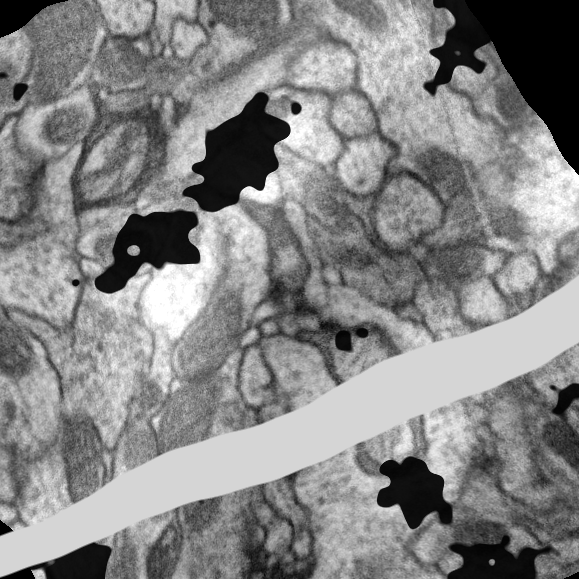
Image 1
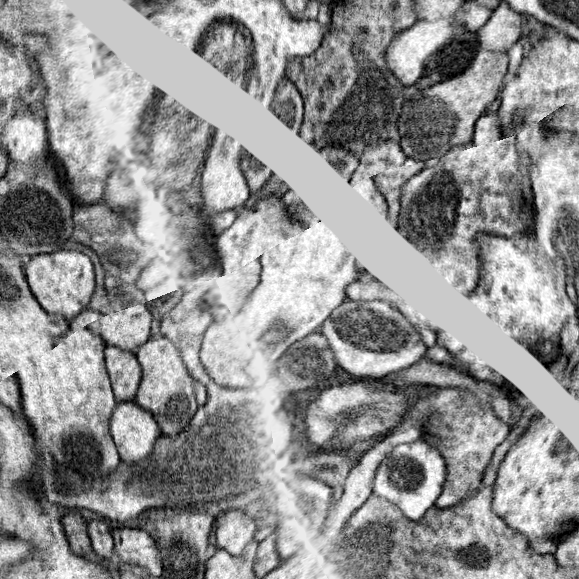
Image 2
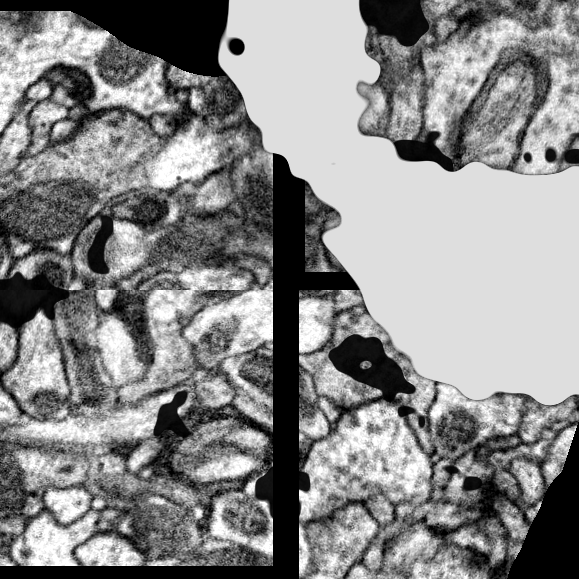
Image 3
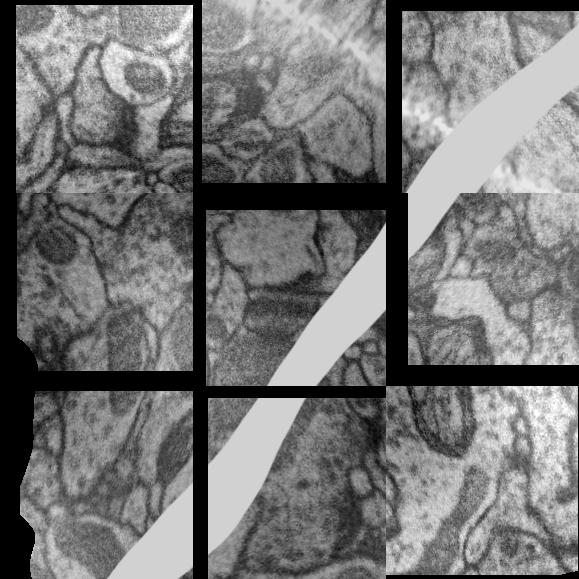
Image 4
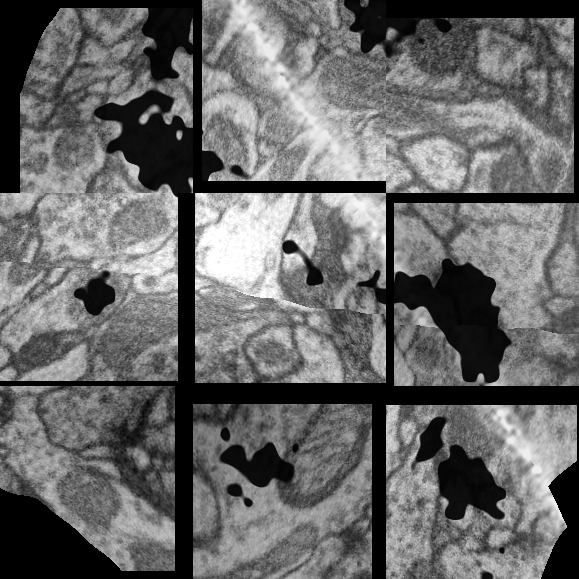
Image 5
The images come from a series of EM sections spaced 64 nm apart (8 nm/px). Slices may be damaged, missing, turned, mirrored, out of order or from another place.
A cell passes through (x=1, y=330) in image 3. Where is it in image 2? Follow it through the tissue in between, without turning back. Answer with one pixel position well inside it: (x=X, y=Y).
(x=125, y=372)

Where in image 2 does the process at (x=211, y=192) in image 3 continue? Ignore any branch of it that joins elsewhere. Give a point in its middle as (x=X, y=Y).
(x=501, y=31)

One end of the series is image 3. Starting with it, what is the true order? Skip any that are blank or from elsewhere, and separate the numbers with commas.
3, 1, 4, 5, 2

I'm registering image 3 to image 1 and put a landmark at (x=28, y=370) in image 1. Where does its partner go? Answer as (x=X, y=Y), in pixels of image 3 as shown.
(x=459, y=407)

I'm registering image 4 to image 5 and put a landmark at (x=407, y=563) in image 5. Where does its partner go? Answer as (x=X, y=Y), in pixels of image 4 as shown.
(x=571, y=449)

